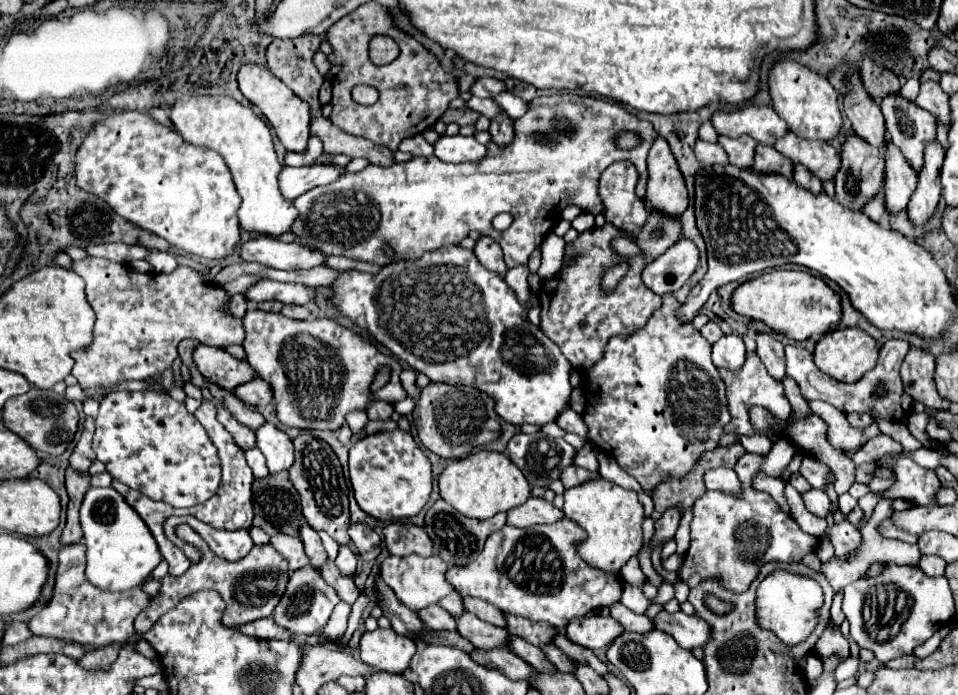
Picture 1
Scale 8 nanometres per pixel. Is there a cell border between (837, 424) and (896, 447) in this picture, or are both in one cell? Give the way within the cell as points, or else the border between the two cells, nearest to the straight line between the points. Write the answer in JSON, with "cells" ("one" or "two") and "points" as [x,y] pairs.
{"cells":"two","points":[[852,453],[864,446],[870,438],[876,437],[881,433]]}

